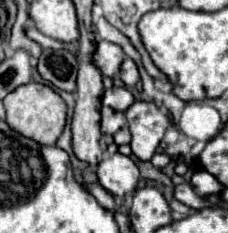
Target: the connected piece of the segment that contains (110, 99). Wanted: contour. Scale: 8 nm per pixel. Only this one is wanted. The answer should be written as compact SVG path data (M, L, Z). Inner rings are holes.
M110 88L110 90L104 92L102 104L104 106L110 106L112 110L126 112L134 104L134 96L126 88Z

